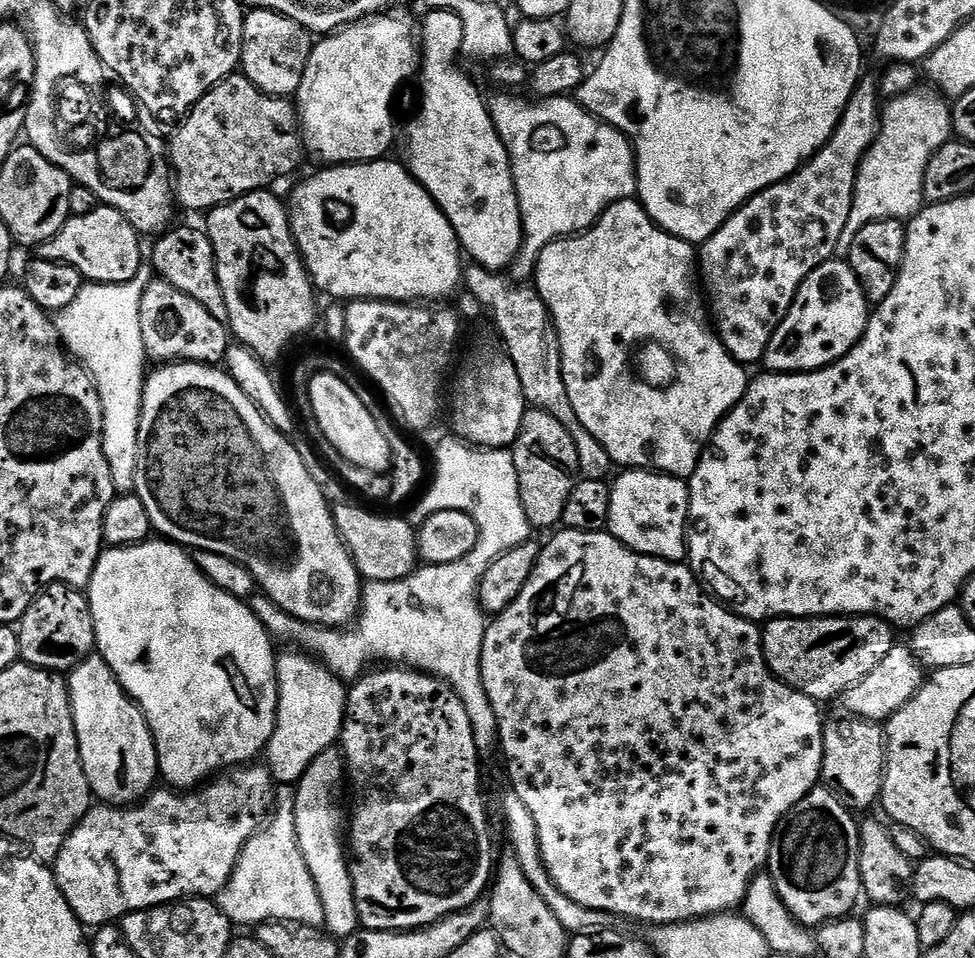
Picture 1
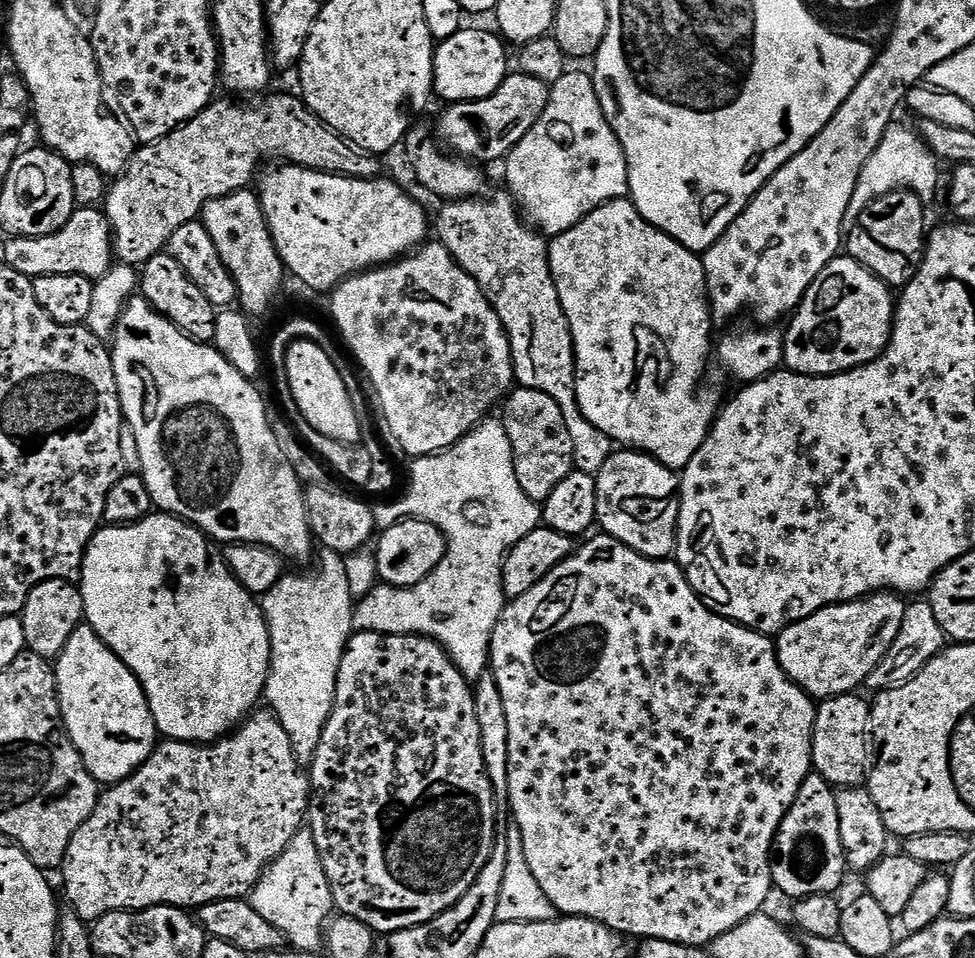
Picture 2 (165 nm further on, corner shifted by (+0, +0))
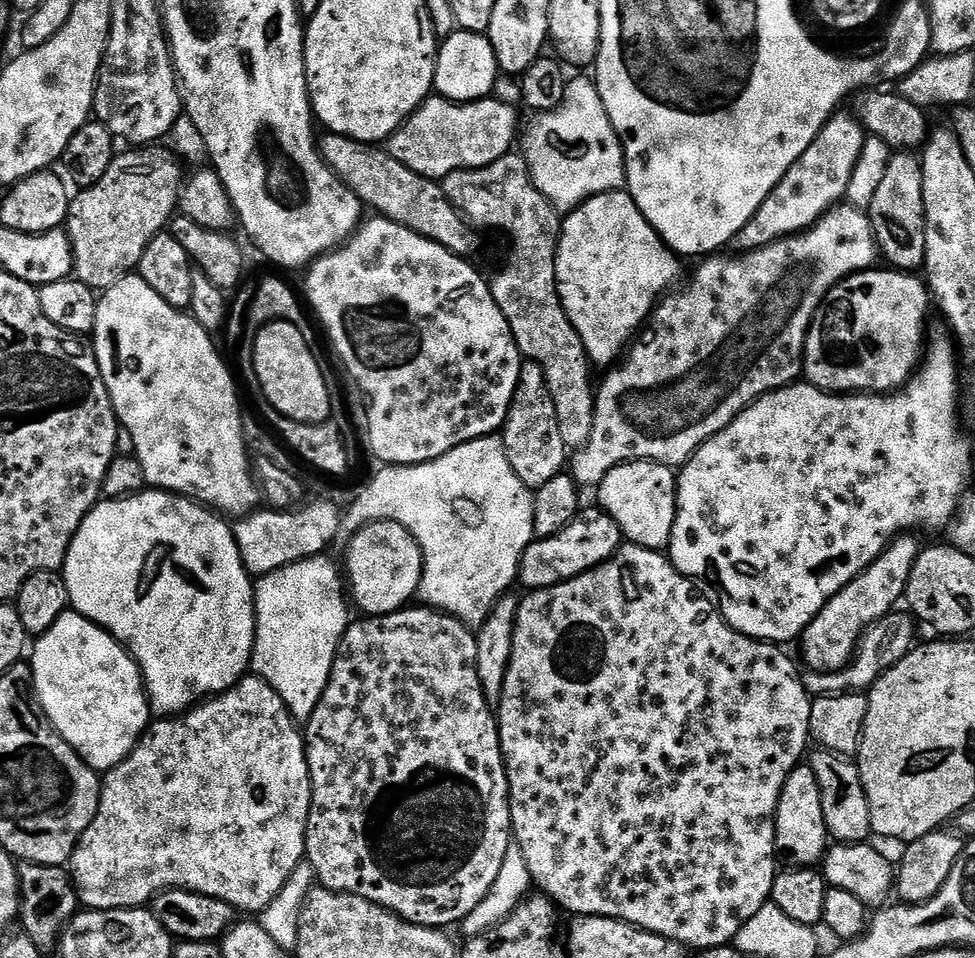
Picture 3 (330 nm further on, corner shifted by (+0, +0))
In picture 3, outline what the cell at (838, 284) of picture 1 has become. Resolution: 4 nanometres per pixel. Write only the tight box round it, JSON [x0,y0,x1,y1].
[802,270,930,394]

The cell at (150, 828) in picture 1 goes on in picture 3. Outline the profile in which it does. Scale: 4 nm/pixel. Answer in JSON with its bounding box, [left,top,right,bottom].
[70,674,312,914]

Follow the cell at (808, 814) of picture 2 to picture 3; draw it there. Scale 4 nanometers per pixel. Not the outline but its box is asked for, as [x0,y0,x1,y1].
[776,762,830,868]

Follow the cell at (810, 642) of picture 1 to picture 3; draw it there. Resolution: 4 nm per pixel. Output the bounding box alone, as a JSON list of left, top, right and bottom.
[799,534,918,672]

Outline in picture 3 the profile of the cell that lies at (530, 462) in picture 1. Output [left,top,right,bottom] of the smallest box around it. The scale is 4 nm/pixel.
[502,359,566,488]

